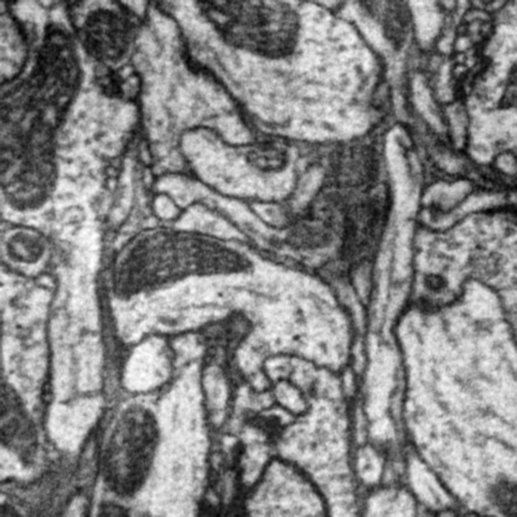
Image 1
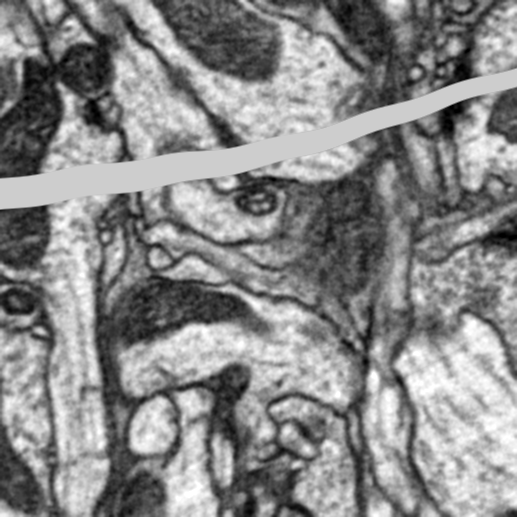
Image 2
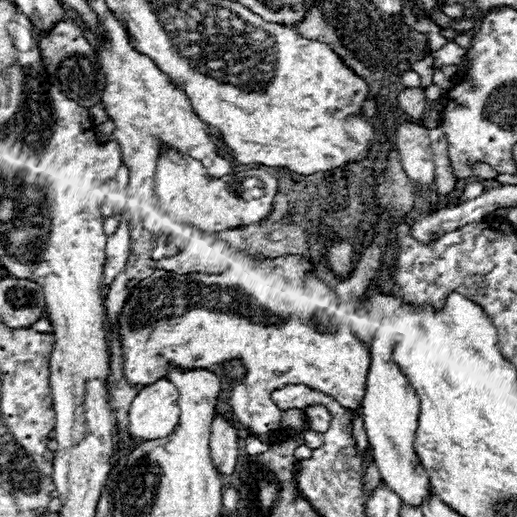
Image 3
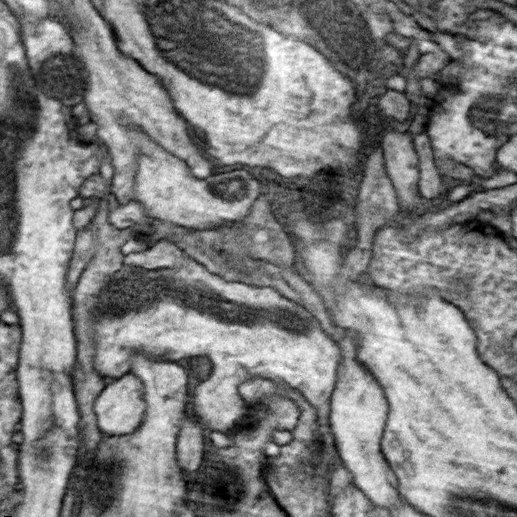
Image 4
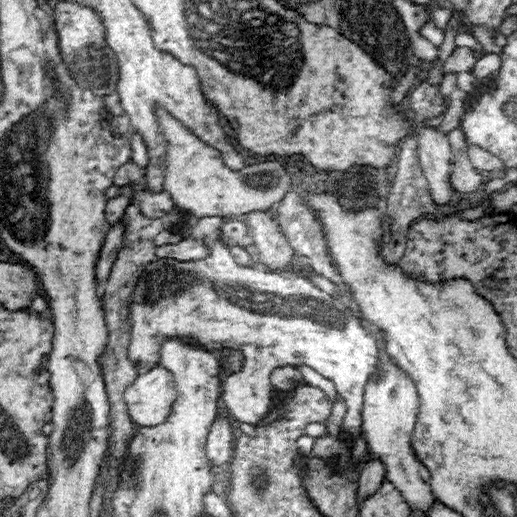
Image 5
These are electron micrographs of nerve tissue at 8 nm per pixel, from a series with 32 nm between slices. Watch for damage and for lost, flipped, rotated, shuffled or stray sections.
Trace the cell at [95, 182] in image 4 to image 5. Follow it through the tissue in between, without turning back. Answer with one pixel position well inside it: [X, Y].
[129, 173]

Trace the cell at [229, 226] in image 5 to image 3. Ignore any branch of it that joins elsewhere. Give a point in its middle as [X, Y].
[275, 238]

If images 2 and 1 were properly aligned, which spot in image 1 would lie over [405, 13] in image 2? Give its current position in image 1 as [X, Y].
[429, 0]

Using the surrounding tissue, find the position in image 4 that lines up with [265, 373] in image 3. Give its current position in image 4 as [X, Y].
[232, 368]

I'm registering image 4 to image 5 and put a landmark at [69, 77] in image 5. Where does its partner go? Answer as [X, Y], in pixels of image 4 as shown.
[35, 87]

